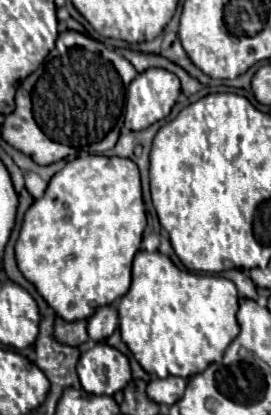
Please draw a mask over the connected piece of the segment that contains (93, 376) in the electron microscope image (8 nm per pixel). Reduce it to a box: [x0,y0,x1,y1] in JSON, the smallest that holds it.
[76,342,132,396]

